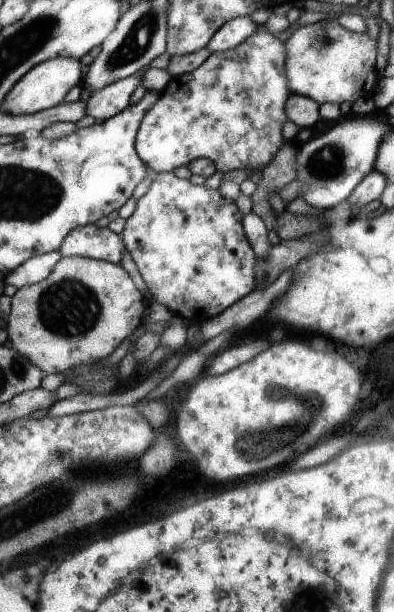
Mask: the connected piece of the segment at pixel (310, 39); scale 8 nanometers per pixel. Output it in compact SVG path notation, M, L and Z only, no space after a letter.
M323 20L296 29L284 42L286 45L286 74L292 94L311 97L321 103L340 104L350 101L352 104L362 97L362 89L366 79L374 77L374 57L376 43L363 33L355 33L339 26L336 21Z

